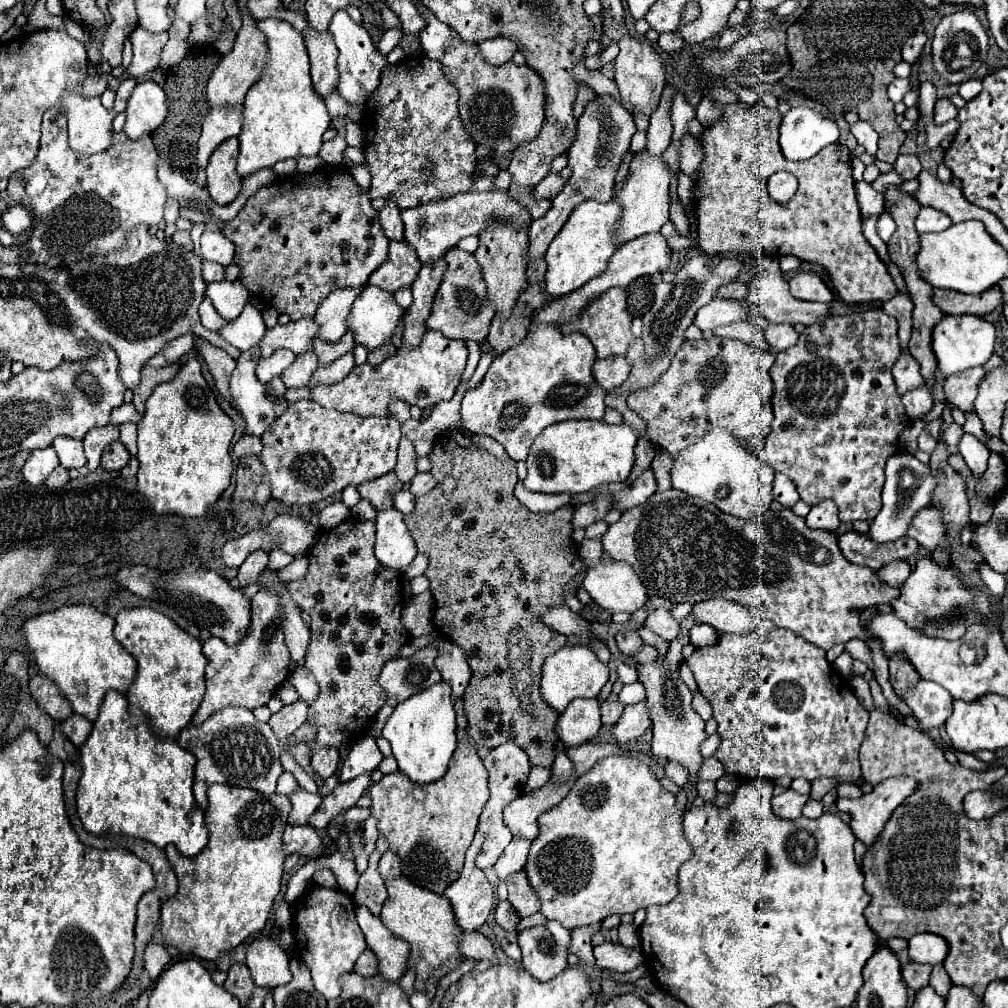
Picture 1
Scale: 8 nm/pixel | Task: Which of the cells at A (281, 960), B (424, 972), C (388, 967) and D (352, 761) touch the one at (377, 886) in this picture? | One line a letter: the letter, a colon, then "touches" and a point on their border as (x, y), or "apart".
A: apart
B: touches (385, 899)
C: touches (368, 909)
D: apart

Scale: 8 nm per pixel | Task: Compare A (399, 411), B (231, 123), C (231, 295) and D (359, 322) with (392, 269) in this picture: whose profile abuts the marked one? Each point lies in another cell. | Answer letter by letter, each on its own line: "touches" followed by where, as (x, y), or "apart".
A: apart
B: apart
C: apart
D: touches (380, 288)

